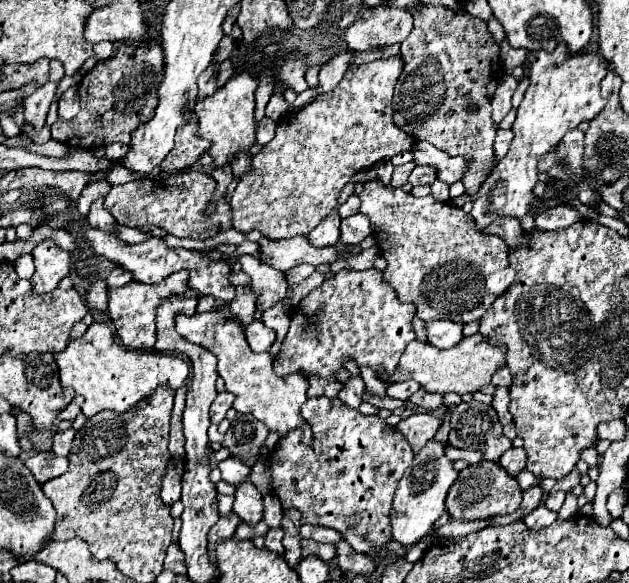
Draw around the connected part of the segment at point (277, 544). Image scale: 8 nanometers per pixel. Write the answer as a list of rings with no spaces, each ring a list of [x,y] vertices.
[[[277,527],[277,529],[269,529],[267,535],[265,535],[265,547],[277,555],[283,555],[283,529]]]

